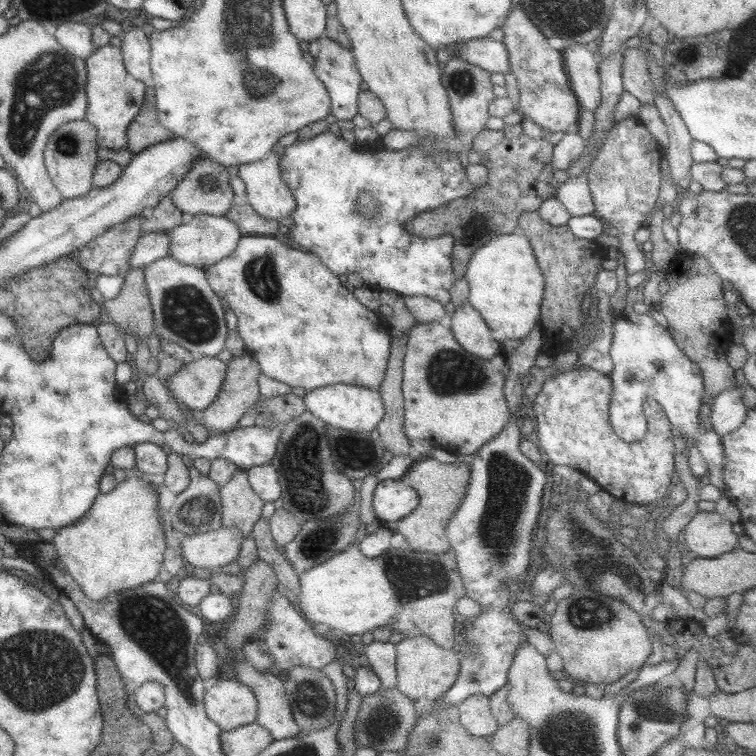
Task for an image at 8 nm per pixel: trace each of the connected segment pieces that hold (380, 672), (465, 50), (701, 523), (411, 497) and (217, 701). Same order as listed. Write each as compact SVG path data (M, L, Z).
M372 642L366 650L370 667L380 677L381 688L390 689L396 687L397 653L392 642Z
M490 36L485 38L453 43L444 48L456 48L456 58L463 58L467 62L488 70L492 73L510 73L511 65L506 46L500 40L494 40Z
M698 512L684 528L682 546L701 558L717 558L739 547L733 523L714 512Z
M402 479L381 480L373 493L376 517L380 522L400 521L419 504L419 494Z
M215 679L207 683L204 707L206 714L223 731L256 722L258 716L254 691L236 679Z

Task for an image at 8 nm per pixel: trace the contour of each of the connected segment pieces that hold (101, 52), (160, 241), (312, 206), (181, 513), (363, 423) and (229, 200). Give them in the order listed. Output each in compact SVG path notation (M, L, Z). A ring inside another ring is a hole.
M100 46L86 61L88 84L86 120L97 130L97 142L104 148L120 150L128 146L128 126L140 113L145 102L147 85L132 77L125 68L120 49Z
M166 232L146 233L138 238L136 246L132 248L130 268L142 268L152 264L155 260L168 256L170 237Z
M328 130L308 140L298 138L292 145L280 149L279 166L282 181L288 184L296 199L296 210L292 212L295 224L287 236L318 256L328 270L337 275L356 272L362 276L365 286L379 291L391 290L405 297L428 296L444 306L451 302L450 291L457 281L451 257L454 237L450 233L433 238L418 237L408 233L404 224L426 210L469 197L476 190L467 180L464 166L455 152L426 152L415 146L380 151L362 145L353 148L342 136ZM362 192L368 192L378 202L372 217L356 211L356 200Z
M193 464L190 467L190 484L184 492L177 494L173 506L168 511L168 520L173 528L186 536L203 534L212 530L219 530L224 525L222 519L222 504L220 499L220 485L214 482L205 471L199 471Z
M344 383L315 388L305 394L304 403L306 410L327 425L359 433L370 433L386 414L384 401L378 389Z
M209 159L196 160L182 181L172 189L172 200L180 211L197 215L206 213L214 216L225 216L234 204L234 190L230 186L226 167Z

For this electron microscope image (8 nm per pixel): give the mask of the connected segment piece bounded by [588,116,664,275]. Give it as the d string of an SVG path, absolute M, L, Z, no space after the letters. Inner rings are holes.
M634 116L612 126L588 173L595 214L602 216L617 228L619 232L617 237L620 240L618 250L625 255L625 268L628 275L646 268L646 256L634 236L640 227L645 225L646 216L652 212L658 200L658 190L660 184L663 184L660 170L663 156L662 147L648 128Z

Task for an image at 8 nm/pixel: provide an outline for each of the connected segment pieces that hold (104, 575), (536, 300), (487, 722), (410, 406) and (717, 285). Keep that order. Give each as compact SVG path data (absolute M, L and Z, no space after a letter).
M131 474L130 478L120 480L106 494L100 493L95 504L92 504L81 520L68 527L59 529L51 542L56 547L58 562L68 572L69 576L80 586L82 592L96 602L102 602L108 594L130 590L155 582L162 570L167 545L161 524L161 513L159 512L159 496L154 483L149 477L142 478Z
M519 231L494 236L472 254L463 276L470 285L469 302L496 336L526 338L541 319L544 275L526 234Z
M472 694L458 706L460 722L472 736L490 736L498 730L499 724L492 716L490 699L484 694Z
M439 321L418 323L409 332L402 385L404 433L410 442L426 440L461 458L468 458L490 442L512 418L510 405L504 397L505 371L494 369L490 360L464 350L452 329L442 326Z
M677 256L668 266L669 289L661 297L661 312L668 321L668 331L672 332L676 345L700 367L704 379L702 404L712 405L722 391L736 385L735 370L726 361L727 349L734 343L734 326L724 300L724 282L712 272L710 262L702 256Z

